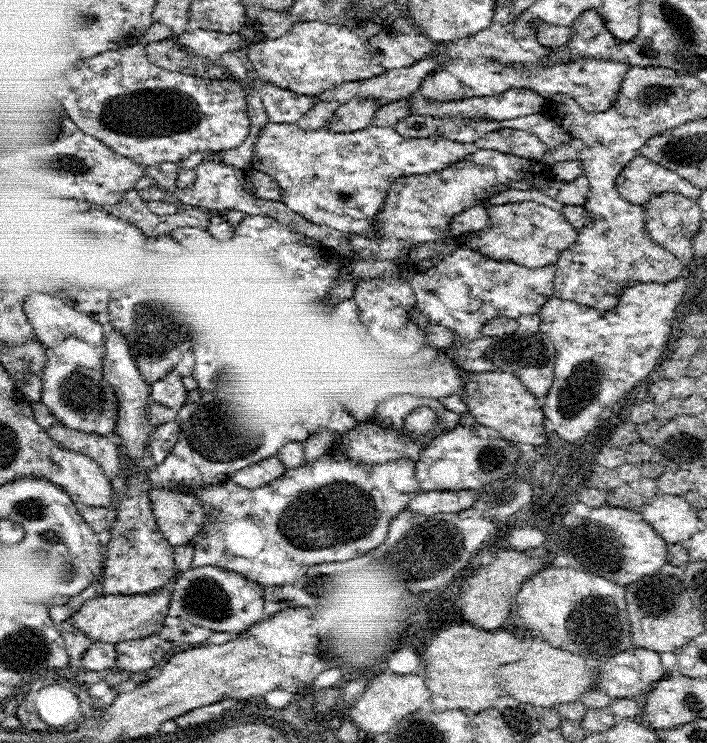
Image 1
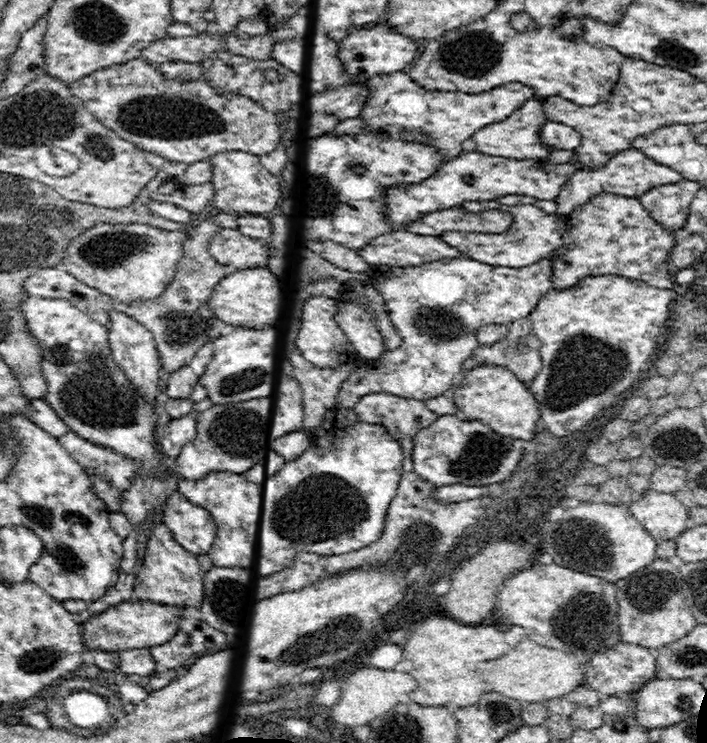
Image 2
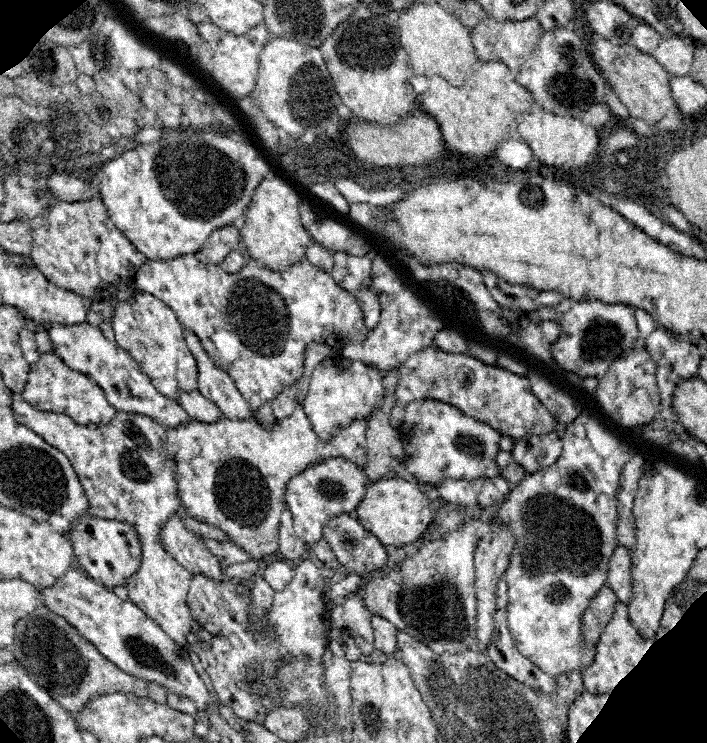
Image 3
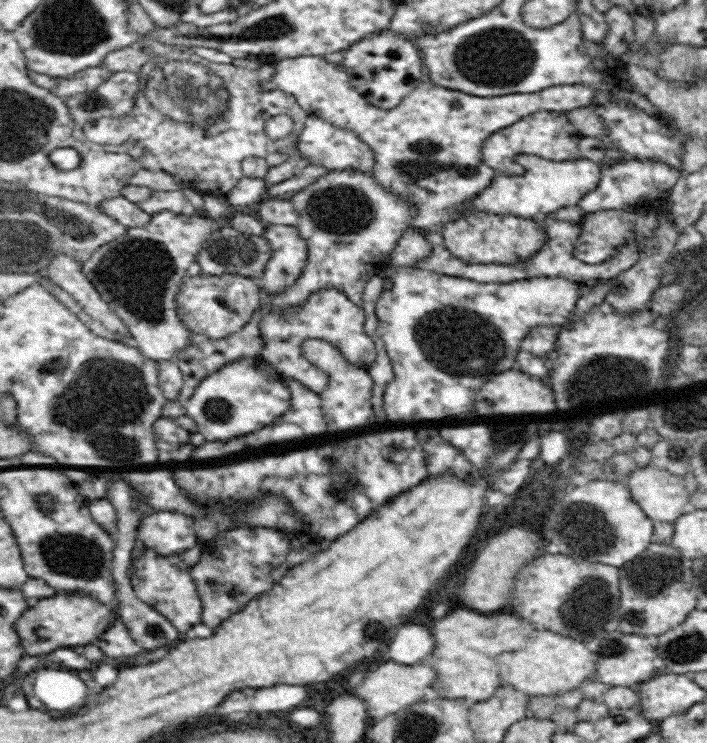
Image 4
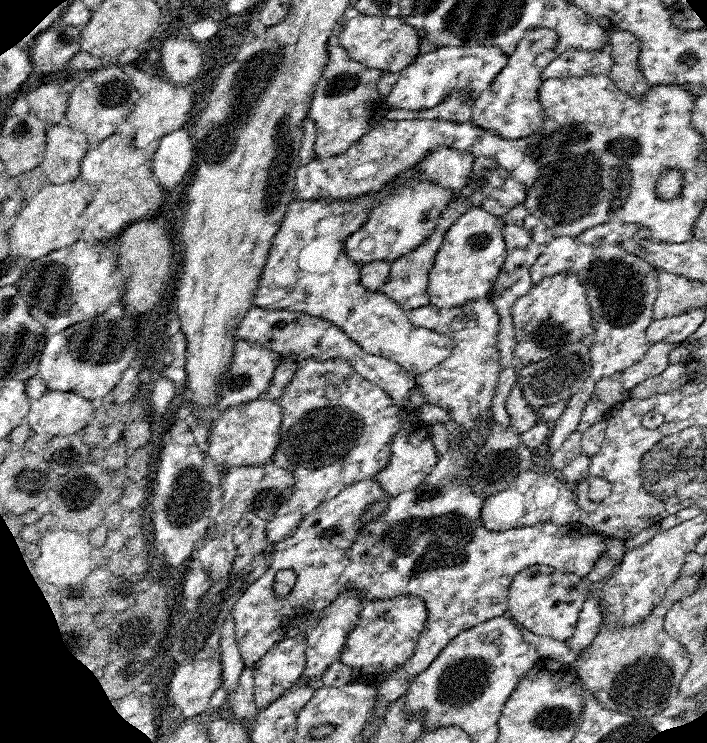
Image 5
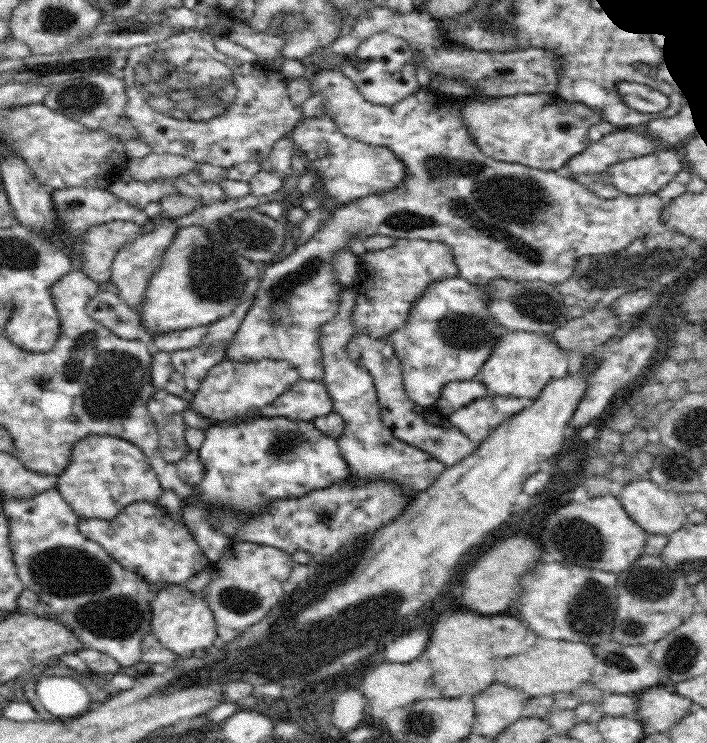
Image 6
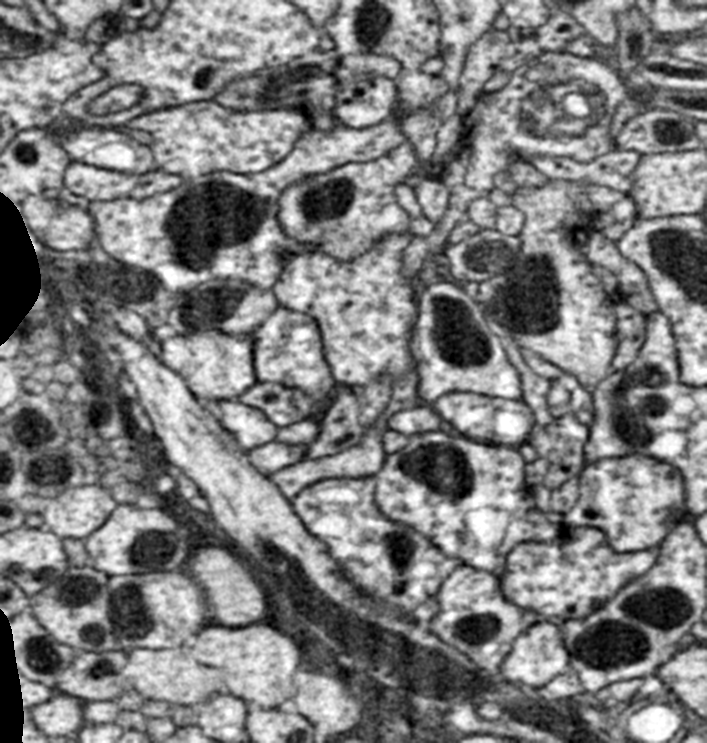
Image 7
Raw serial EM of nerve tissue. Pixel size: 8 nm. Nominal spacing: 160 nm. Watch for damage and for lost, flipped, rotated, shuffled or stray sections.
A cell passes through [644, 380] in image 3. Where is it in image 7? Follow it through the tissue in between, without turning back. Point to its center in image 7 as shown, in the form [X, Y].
[537, 656]

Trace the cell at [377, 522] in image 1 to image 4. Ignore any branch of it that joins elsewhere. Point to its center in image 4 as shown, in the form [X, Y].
[346, 472]

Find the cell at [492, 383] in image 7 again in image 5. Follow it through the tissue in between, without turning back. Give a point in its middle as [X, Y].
[430, 544]

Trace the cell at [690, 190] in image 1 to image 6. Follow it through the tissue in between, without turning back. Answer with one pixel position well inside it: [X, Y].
[644, 176]

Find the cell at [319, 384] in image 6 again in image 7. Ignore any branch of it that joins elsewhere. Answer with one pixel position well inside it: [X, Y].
[421, 419]

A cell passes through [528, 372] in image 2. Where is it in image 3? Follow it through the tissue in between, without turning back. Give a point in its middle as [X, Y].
[220, 242]

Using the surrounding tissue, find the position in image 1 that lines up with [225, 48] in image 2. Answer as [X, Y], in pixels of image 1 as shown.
[206, 46]

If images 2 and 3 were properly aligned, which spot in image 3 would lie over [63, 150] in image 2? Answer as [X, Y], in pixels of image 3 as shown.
[397, 740]

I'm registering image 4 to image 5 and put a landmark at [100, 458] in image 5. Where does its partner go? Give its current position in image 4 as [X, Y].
[649, 426]

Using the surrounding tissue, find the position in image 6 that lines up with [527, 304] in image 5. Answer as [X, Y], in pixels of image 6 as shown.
[218, 312]

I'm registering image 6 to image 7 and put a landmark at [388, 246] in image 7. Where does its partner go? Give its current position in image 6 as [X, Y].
[352, 226]

